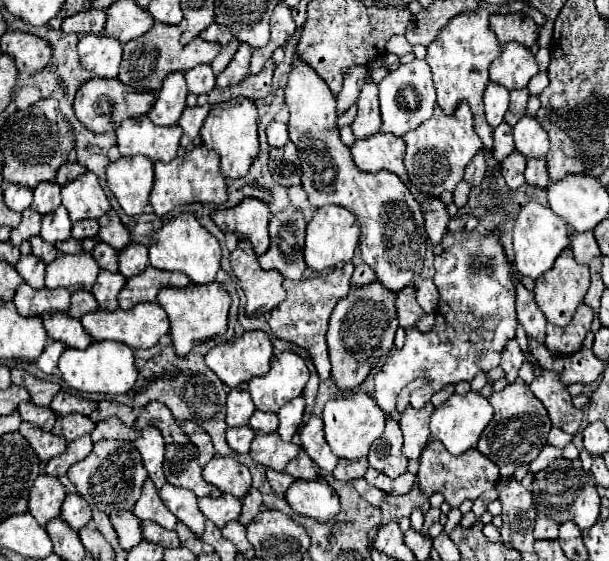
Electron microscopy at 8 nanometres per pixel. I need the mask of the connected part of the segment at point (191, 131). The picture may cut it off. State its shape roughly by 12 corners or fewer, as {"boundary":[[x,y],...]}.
{"boundary":[[210,106],[184,108],[178,126],[182,146],[198,136]]}

